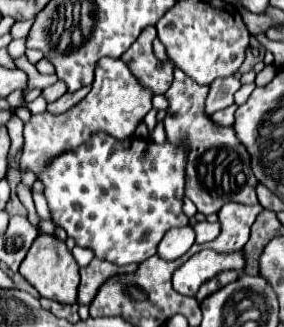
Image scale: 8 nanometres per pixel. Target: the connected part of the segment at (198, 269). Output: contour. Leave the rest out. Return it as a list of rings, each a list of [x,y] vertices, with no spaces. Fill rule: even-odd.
[[[200,251],[192,255],[172,277],[172,285],[178,293],[194,297],[202,283],[216,277],[222,271],[238,271],[244,273],[244,251],[218,253],[218,251]]]

